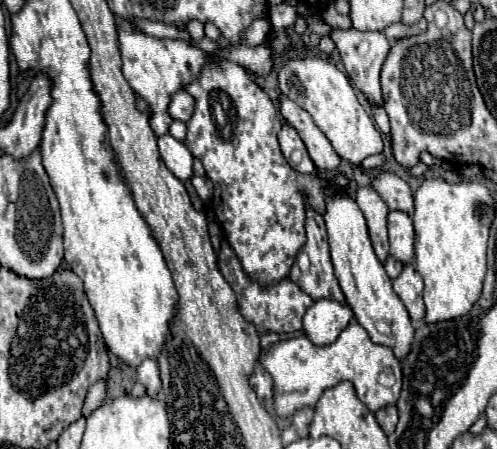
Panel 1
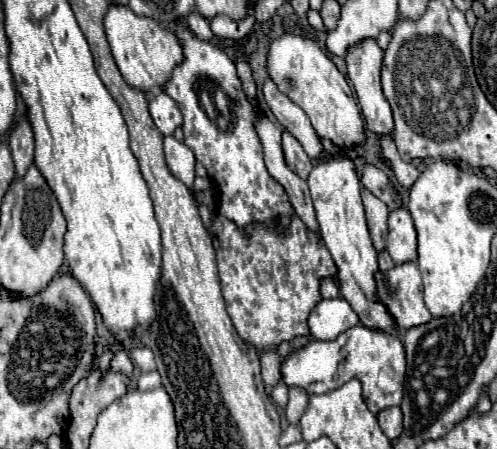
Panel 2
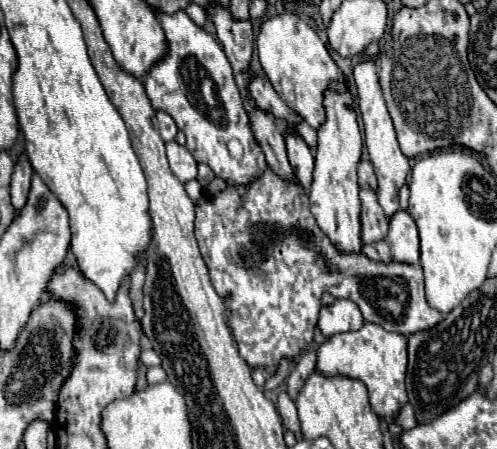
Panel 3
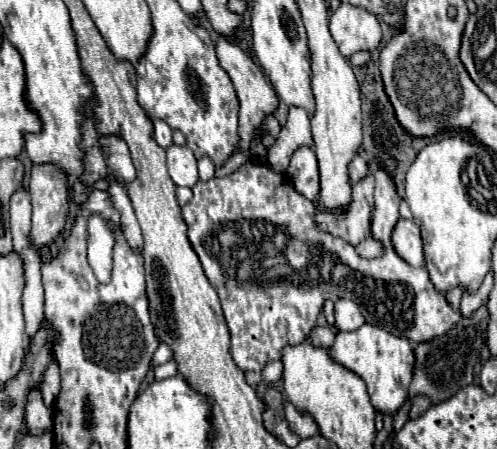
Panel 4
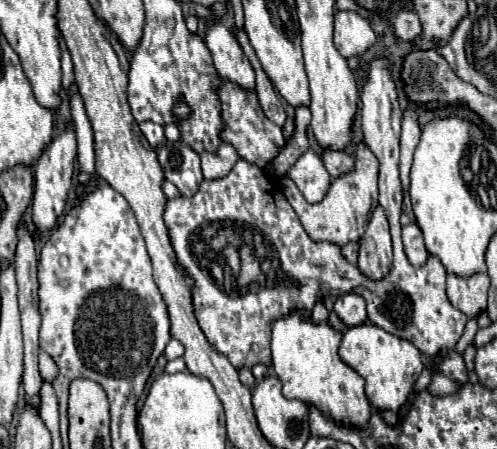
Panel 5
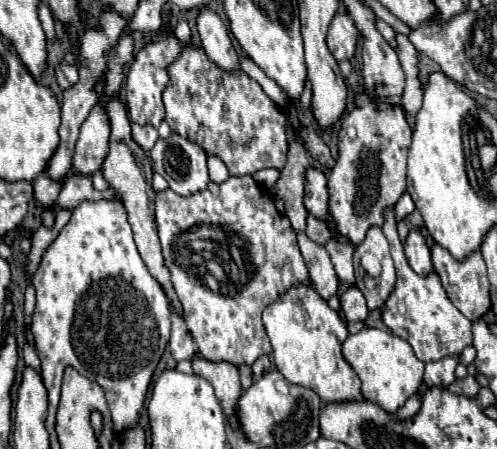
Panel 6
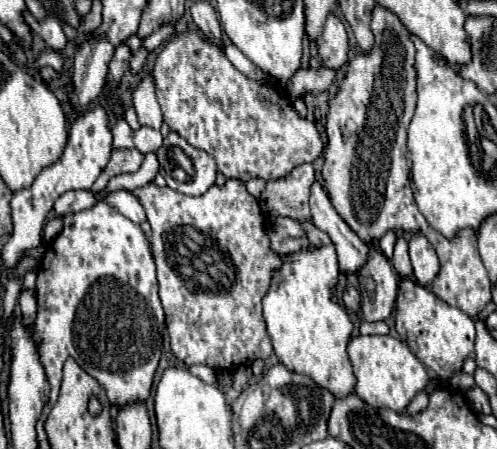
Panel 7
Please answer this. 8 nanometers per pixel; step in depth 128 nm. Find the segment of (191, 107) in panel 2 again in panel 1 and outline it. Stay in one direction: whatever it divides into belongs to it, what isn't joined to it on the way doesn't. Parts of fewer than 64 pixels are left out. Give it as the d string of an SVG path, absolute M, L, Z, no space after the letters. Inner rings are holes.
M214 58L206 62L200 70L200 76L194 78L184 90L194 98L194 114L186 122L188 136L184 144L198 158L206 170L206 176L214 184L214 214L220 226L226 232L230 246L236 250L244 272L260 282L260 284L274 284L280 278L286 278L290 266L294 264L296 252L306 240L304 234L304 202L308 200L312 208L320 214L324 212L324 190L326 182L318 176L304 176L298 174L288 166L280 148L278 148L278 132L282 122L278 122L278 110L274 108L272 100L252 82L248 72L230 62L228 58Z

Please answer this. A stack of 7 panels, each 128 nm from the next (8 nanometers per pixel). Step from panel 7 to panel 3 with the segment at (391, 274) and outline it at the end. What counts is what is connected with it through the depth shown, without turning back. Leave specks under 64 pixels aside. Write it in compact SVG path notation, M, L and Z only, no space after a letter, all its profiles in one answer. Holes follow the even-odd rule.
M364 60L354 68L354 80L358 86L358 100L360 100L360 112L362 112L362 122L364 122L364 138L366 138L366 146L376 170L376 178L378 178L378 202L386 214L386 218L392 218L398 212L398 190L404 186L408 172L410 172L410 164L408 158L402 154L396 134L394 134L394 126L390 120L390 114L386 110L384 98L382 98L382 90L378 84L378 70L374 60Z

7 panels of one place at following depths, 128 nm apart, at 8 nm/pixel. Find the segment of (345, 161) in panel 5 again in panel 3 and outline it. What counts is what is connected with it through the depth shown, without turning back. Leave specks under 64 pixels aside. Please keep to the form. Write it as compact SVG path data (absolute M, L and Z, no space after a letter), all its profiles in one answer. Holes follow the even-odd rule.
M362 160L358 164L358 184L360 184L360 188L376 190L376 176L374 176L374 168L370 162Z

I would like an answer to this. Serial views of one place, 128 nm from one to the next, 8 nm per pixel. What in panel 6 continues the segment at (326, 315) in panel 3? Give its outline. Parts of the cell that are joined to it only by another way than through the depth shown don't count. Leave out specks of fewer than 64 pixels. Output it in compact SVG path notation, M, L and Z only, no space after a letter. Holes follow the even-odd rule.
M350 286L350 288L340 296L340 306L342 306L342 312L344 312L344 316L346 316L348 322L366 320L366 316L368 316L366 300L364 300L362 292L360 292L356 286Z

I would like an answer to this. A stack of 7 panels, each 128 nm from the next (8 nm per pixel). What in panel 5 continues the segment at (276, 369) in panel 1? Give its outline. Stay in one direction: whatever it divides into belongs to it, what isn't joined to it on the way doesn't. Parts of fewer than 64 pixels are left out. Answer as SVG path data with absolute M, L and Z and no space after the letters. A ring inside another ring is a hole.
M374 324L348 328L340 344L340 358L366 380L366 396L370 404L378 410L394 412L404 406L424 368L424 358L412 342L402 340Z

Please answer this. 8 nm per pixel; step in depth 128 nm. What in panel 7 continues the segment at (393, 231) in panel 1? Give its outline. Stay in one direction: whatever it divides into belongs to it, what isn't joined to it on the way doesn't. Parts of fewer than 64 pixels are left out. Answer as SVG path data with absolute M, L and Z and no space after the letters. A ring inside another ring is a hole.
M414 234L410 238L408 250L410 250L410 260L412 260L414 274L416 274L418 282L422 286L430 286L432 280L440 272L440 260L438 260L436 250L432 248L432 244L422 234Z

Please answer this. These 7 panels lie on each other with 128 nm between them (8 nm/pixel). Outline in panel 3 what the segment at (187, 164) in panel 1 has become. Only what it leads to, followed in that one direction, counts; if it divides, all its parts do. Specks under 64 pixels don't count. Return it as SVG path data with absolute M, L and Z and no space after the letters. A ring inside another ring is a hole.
M168 142L166 154L168 154L172 172L180 182L188 182L188 180L196 178L196 160L184 146L180 146L178 142Z

